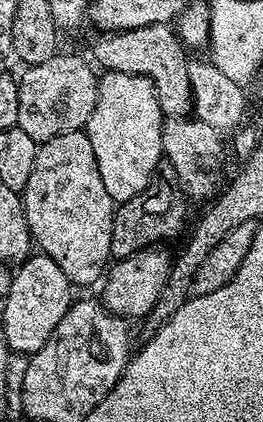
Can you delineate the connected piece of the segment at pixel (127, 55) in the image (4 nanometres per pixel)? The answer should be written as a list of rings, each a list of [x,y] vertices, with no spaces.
[[[167,24],[142,26],[138,30],[100,34],[93,46],[95,63],[109,72],[130,72],[137,76],[148,76],[154,82],[158,104],[165,117],[188,116],[193,111],[192,87],[190,86],[189,53],[175,27]]]

